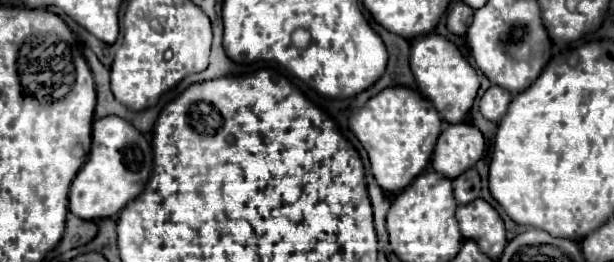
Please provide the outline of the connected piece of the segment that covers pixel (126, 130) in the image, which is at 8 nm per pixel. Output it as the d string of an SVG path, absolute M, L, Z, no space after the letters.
M115 115L95 119L89 159L79 169L69 189L71 213L91 221L117 217L117 213L145 189L151 167L153 167L151 145L131 123Z

